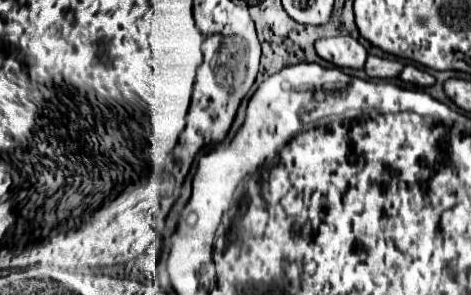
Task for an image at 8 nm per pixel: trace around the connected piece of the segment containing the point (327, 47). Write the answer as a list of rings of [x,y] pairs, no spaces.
[[[336,36],[336,38],[320,38],[314,44],[320,58],[332,62],[340,68],[364,68],[366,62],[366,48],[354,40],[352,36]]]

